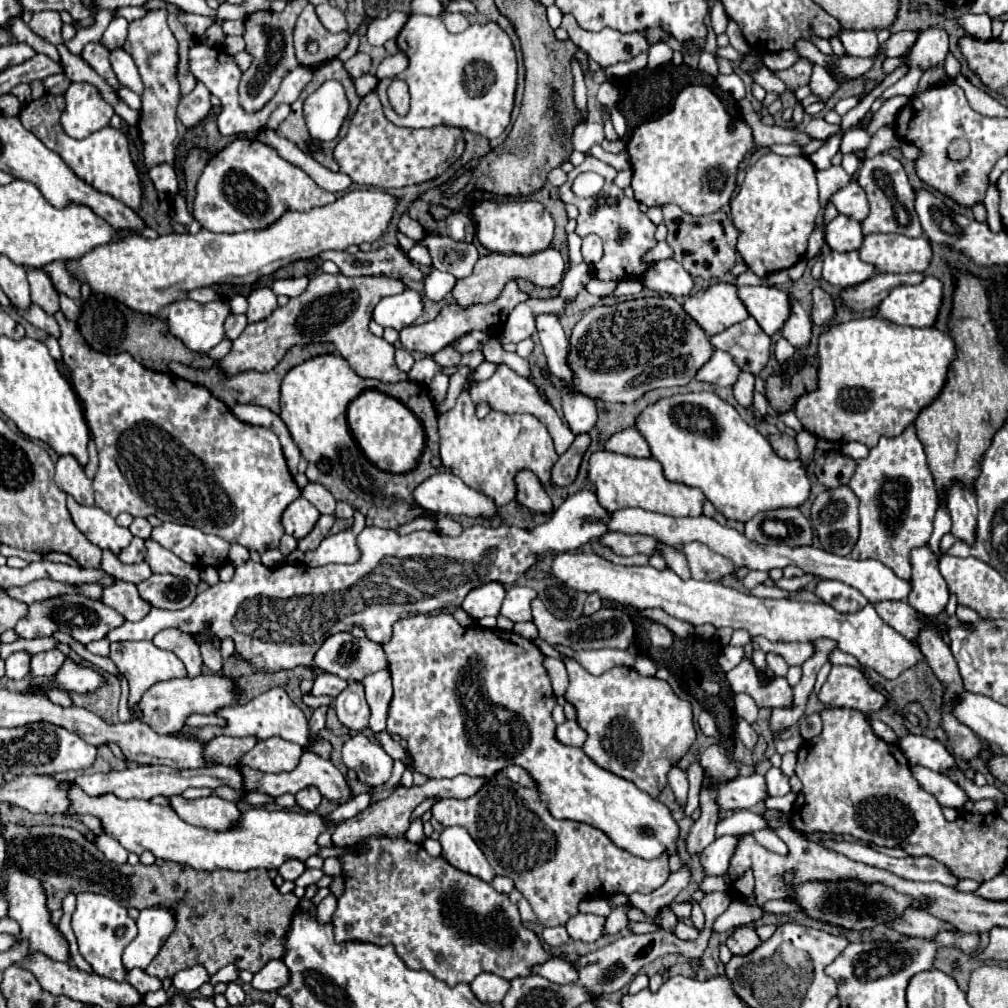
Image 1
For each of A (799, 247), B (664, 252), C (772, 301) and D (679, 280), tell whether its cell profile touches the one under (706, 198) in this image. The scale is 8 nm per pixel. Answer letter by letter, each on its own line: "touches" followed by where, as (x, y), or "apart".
A: touches (730, 200)
B: apart
C: apart
D: apart

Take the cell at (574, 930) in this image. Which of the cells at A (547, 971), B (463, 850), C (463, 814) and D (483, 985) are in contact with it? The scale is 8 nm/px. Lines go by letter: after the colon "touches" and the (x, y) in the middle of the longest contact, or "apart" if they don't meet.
A: apart
B: apart
C: touches (570, 918)
D: apart

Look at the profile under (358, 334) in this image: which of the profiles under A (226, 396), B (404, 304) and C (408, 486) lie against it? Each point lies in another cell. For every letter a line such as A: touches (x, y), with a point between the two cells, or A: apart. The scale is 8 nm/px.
A: touches (277, 363)
B: touches (382, 298)
C: touches (362, 376)

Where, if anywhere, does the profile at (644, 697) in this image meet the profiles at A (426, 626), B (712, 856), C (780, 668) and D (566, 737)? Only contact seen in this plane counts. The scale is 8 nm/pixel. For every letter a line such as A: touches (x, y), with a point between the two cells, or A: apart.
A: touches (616, 774)
B: apart
C: apart
D: touches (583, 730)

